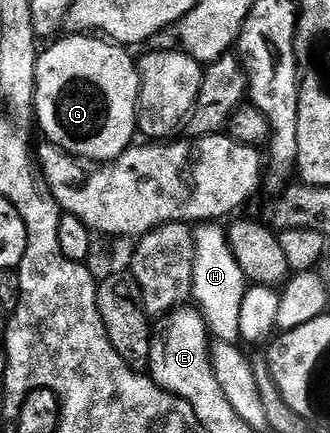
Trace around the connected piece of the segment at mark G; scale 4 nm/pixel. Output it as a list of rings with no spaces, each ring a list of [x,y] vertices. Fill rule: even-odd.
[[[69,34],[66,40],[58,39],[37,58],[36,87],[32,93],[35,124],[41,127],[44,139],[74,158],[82,161],[116,160],[134,143],[137,130],[137,99],[139,98],[139,74],[134,57],[129,57],[124,47],[98,38],[93,34]]]

